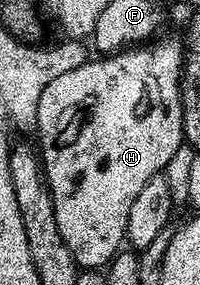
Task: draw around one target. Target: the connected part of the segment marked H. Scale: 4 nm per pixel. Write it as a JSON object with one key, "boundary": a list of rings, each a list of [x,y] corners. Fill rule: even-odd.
{"boundary":[[[166,38],[154,47],[150,44],[132,45],[109,56],[98,56],[95,60],[86,61],[82,67],[73,68],[62,76],[57,76],[41,93],[36,134],[38,134],[37,149],[40,151],[42,169],[46,175],[46,185],[54,201],[56,212],[56,228],[60,228],[60,236],[64,244],[68,244],[68,252],[72,252],[75,262],[82,268],[102,268],[109,263],[115,254],[123,249],[128,224],[128,212],[132,208],[132,200],[136,200],[140,188],[152,180],[152,176],[163,173],[166,165],[178,154],[178,149],[184,146],[182,132],[182,63],[184,61],[184,46],[181,41]]]}

